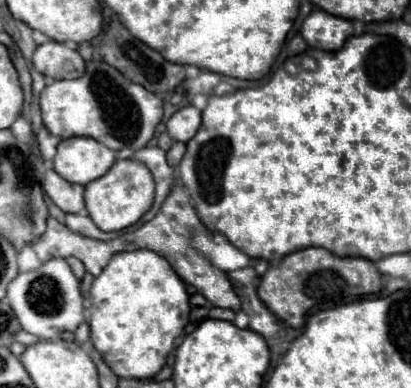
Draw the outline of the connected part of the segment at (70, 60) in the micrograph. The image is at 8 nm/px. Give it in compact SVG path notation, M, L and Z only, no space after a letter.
M47 41L37 47L33 67L51 79L77 79L85 71L85 61L79 51L67 47L65 43Z

